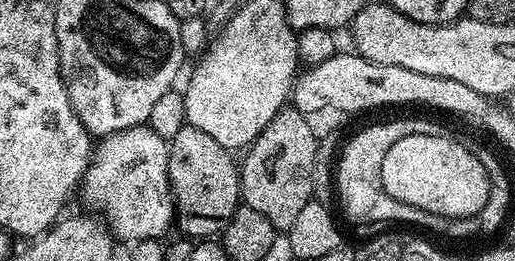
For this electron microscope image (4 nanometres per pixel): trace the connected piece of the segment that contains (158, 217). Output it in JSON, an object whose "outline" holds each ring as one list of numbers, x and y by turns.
{"outline":[[142,125,104,136,94,146,89,167,81,181,79,195,94,207,94,212,102,211,97,213,103,216,104,222,118,240,161,239,175,219,173,192,169,189,169,149,166,140,161,140,151,128]]}

